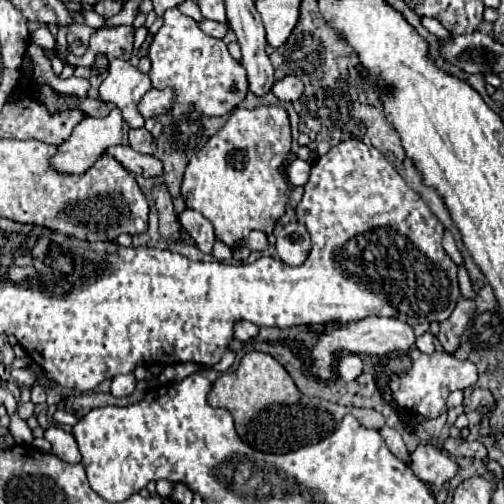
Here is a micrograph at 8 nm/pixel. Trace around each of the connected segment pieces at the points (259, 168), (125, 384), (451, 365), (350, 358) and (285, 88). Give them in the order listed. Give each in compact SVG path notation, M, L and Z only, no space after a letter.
M236 108L222 130L216 132L188 162L182 182L186 208L208 218L214 226L216 238L230 248L246 240L252 230L272 232L288 202L284 162L290 154L290 146L290 122L284 108Z
M118 374L112 378L112 396L130 396L136 388L134 374Z
M410 350L412 368L406 376L390 376L390 390L394 400L400 408L412 410L424 418L438 418L442 412L446 412L446 398L454 390L466 390L476 384L476 366L468 360L462 362L456 356L450 356L446 352L434 352L430 356L422 354L420 350Z
M344 354L336 362L336 372L342 380L356 380L362 374L362 360L356 354Z
M284 76L282 80L276 80L272 86L272 94L284 102L296 102L302 96L302 90L304 84L296 76Z

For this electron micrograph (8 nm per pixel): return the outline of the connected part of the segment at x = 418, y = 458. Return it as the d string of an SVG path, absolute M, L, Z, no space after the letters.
M418 446L410 454L410 468L422 482L430 486L442 486L458 472L458 466L448 458L448 454L434 446Z

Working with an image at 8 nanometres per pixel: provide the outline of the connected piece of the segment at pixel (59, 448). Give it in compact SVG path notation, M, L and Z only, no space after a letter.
M50 426L44 432L44 438L52 444L52 454L54 456L58 456L60 460L64 460L68 464L78 464L80 462L80 452L78 452L78 446L76 446L76 440L74 440L72 434Z

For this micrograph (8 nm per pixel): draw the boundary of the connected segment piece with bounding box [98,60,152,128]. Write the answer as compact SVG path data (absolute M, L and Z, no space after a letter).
M112 60L108 76L100 84L98 98L106 104L118 106L122 110L124 122L130 128L142 128L145 119L138 110L138 104L150 88L152 82L148 74L140 72L126 60Z

